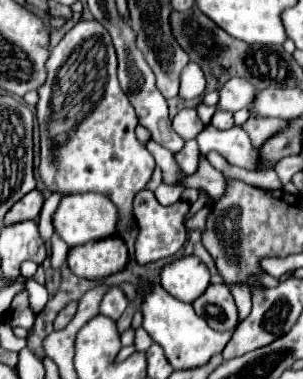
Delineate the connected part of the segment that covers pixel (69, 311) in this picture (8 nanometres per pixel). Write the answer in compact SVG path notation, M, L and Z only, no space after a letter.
M69 302L69 304L57 314L57 318L55 318L55 322L53 322L53 328L55 328L55 330L63 330L63 328L71 322L71 318L75 316L75 312L77 312L77 302Z

